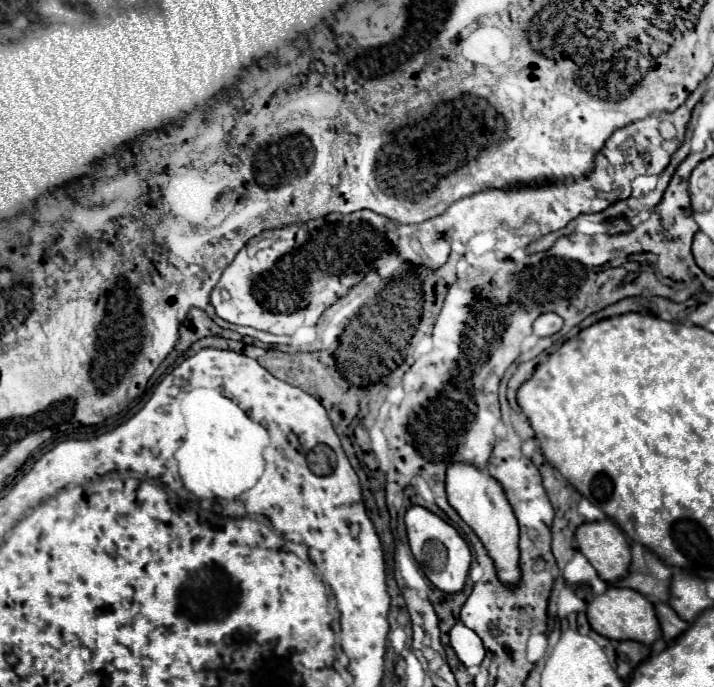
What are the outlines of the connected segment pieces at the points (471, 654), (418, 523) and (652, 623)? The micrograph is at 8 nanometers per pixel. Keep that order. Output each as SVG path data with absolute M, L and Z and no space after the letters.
M460 624L460 632L458 634L450 634L450 646L454 648L454 652L458 654L460 662L466 668L480 666L480 662L484 658L482 640L478 638L476 632L472 632L470 628L466 628L464 624Z
M412 506L406 512L406 530L408 530L410 550L416 558L416 562L420 564L420 568L424 570L426 578L438 590L442 590L446 594L462 592L472 558L466 542L460 538L460 534L448 522L444 522L442 518L438 518L436 514L428 512L422 506Z
M608 588L602 596L588 600L588 622L600 636L616 642L634 640L650 646L662 636L654 606L632 588Z

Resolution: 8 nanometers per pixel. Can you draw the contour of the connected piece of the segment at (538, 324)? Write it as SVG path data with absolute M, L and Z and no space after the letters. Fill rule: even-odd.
M542 314L536 322L534 322L534 334L540 336L540 338L546 338L546 336L554 336L556 332L560 332L562 328L562 318L558 314Z

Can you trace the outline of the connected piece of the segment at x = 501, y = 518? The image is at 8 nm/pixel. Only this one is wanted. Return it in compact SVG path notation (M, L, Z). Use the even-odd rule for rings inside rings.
M452 462L446 474L446 494L448 494L450 506L474 530L474 534L480 538L480 542L488 550L488 556L492 558L496 566L498 580L508 588L518 586L522 578L520 548L518 548L518 522L514 518L512 506L508 504L504 496L502 486L494 478L490 478L486 470L478 470L470 464Z

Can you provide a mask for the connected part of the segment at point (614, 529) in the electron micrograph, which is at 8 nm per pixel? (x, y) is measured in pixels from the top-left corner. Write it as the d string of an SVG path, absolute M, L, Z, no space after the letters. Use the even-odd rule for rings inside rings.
M588 522L576 530L576 546L608 584L616 582L630 568L630 544L624 532L612 522Z

